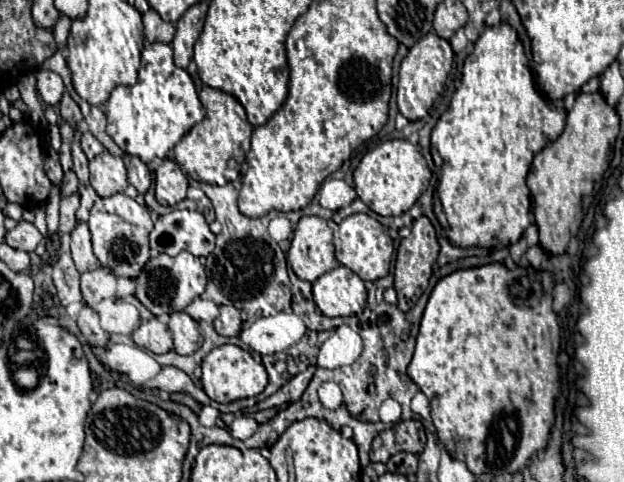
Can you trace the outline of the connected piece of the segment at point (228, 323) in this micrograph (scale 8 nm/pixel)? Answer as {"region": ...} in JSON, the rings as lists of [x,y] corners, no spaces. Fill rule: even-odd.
{"region":[[[222,305],[220,307],[220,315],[214,321],[214,329],[218,335],[224,337],[238,337],[242,331],[242,319],[240,319],[240,311],[234,305]]]}

